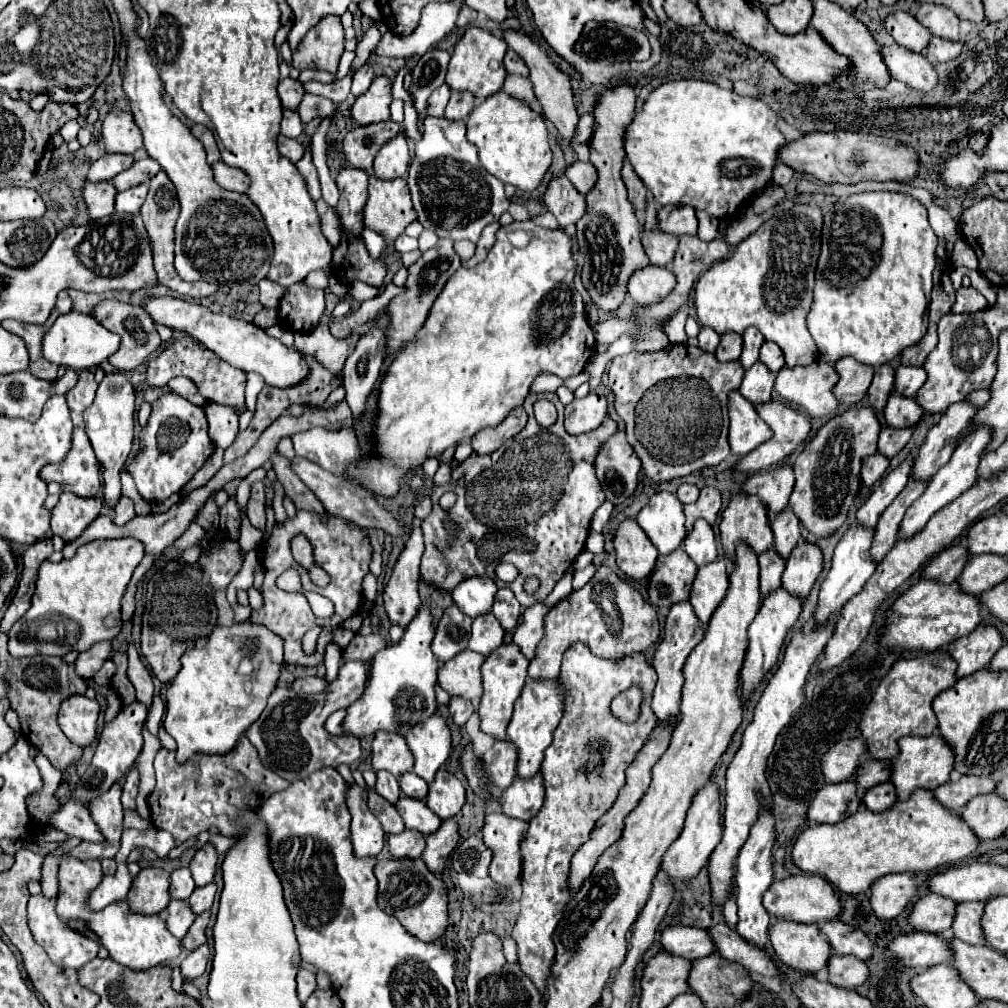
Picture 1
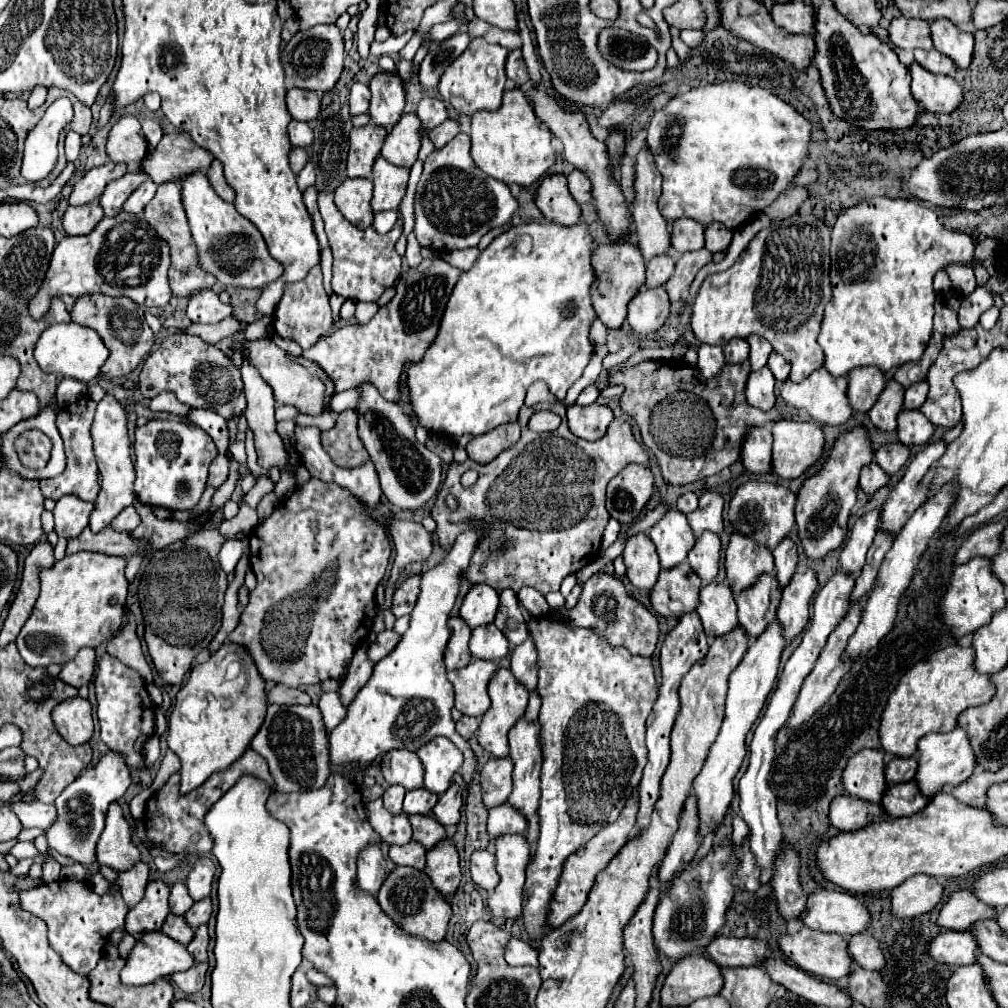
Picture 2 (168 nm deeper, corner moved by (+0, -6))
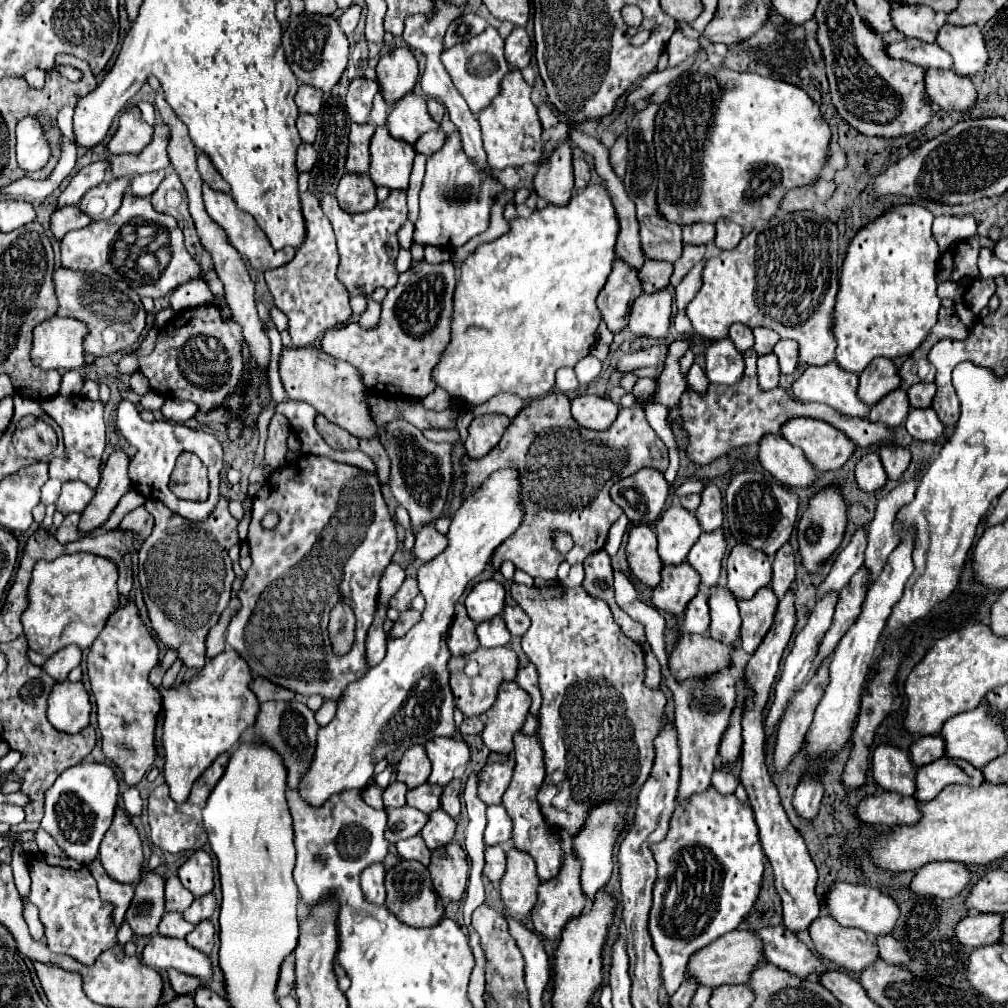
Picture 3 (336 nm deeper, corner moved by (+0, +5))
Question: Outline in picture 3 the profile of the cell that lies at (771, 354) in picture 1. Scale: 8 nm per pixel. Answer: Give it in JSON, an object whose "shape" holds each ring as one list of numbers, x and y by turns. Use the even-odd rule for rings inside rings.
{"shape":[[780,340,774,348,774,354,780,360,782,374,792,374,798,368,798,342,794,340]]}

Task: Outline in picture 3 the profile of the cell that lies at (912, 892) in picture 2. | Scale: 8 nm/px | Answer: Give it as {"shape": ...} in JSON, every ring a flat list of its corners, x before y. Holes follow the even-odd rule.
{"shape":[[932,862,916,870,916,876,912,880,912,892,924,896,952,898,960,894,970,880,972,872,960,862]]}

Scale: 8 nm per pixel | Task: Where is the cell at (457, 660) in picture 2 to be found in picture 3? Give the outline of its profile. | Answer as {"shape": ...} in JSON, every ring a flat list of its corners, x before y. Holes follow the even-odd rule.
{"shape":[[456,604,456,618,448,632,448,648,452,656,466,656,478,648,476,624,468,618,464,604]]}

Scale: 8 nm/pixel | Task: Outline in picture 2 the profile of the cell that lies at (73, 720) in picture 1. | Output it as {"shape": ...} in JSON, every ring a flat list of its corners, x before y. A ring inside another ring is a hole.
{"shape":[[74,697,62,701,52,711,52,719,60,731,60,735,70,745,88,743,94,733,94,719,92,719,92,705,88,699]]}

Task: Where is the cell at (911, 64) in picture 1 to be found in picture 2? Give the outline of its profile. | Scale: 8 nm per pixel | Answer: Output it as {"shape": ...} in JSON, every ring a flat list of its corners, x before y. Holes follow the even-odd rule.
{"shape":[[918,63,908,67,912,77,912,95,920,107,934,113,950,113,962,103,962,87,956,79,946,75,934,75]]}

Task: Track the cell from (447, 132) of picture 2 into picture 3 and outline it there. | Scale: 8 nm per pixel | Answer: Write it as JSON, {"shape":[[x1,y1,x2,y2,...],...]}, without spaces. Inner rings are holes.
{"shape":[[436,130,436,132,426,132,422,134,416,144,414,144,414,150,418,154,424,154,424,156,432,156,434,152,438,152,438,148,442,148,446,140,446,134,442,130]]}

